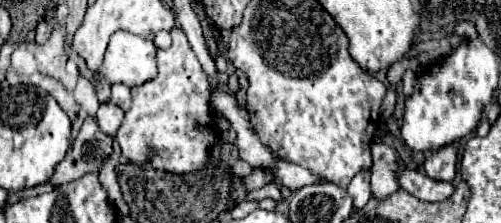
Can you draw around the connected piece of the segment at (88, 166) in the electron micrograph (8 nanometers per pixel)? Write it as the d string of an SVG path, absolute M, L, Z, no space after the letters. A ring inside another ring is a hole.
M88 116L78 136L74 138L70 152L66 154L62 164L58 164L50 182L60 186L72 180L78 180L88 172L98 174L102 170L104 160L112 156L112 142L114 138L100 130L96 118Z

